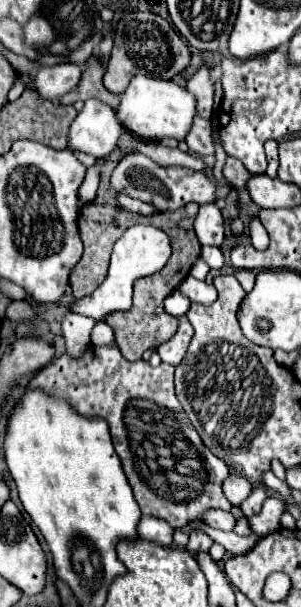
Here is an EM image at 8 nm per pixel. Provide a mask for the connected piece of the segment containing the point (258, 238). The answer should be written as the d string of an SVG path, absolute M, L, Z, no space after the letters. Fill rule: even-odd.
M253 217L251 223L249 223L249 231L251 231L251 243L255 249L265 249L269 245L269 237L267 237L267 231L265 227L261 225L259 217Z

